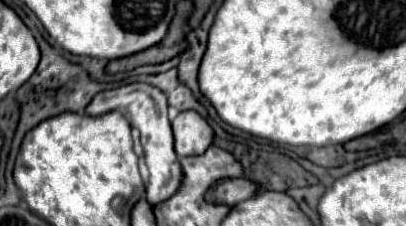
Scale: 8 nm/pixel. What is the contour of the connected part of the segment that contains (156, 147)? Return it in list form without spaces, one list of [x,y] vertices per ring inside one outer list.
[[[131,83],[131,85],[123,85],[119,89],[101,91],[85,107],[85,113],[87,115],[103,115],[103,113],[119,109],[119,107],[127,107],[129,109],[131,123],[141,131],[141,141],[143,141],[143,149],[145,149],[145,161],[147,161],[147,167],[149,167],[149,173],[151,173],[149,183],[147,183],[147,195],[145,195],[147,201],[151,205],[167,201],[173,193],[177,193],[177,185],[181,185],[181,163],[179,163],[179,157],[177,157],[177,153],[173,149],[173,133],[171,133],[171,123],[169,123],[167,115],[159,113],[157,103],[147,93],[147,85],[145,83]]]

